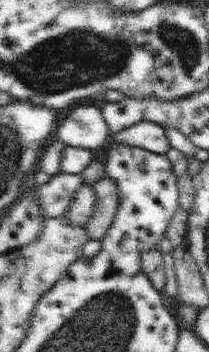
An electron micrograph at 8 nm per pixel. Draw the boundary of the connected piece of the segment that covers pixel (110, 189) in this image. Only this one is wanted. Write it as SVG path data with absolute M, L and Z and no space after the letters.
M102 177L92 186L97 195L96 209L83 228L90 239L101 241L115 220L120 203L119 187L115 180L107 177Z

